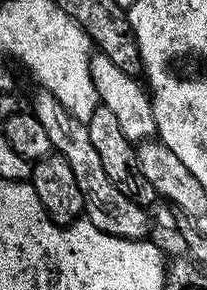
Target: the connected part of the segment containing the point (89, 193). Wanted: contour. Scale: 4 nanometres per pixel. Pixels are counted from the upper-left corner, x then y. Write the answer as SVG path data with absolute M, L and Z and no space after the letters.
M45 90L37 91L37 93L32 113L50 137L53 151L68 160L78 188L83 194L86 217L89 222L109 235L138 241L145 239L149 235L147 234L150 228L149 211L134 201L128 200L124 192L120 192L105 175L104 164L101 163L100 156L97 155L96 148L89 139L85 121L71 115L52 93Z

